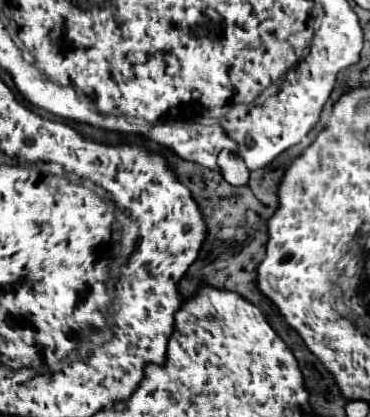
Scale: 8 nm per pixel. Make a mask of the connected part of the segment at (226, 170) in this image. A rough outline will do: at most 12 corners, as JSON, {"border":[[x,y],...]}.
{"border":[[222,150],[218,168],[232,186],[248,184],[248,168],[240,156]]}

